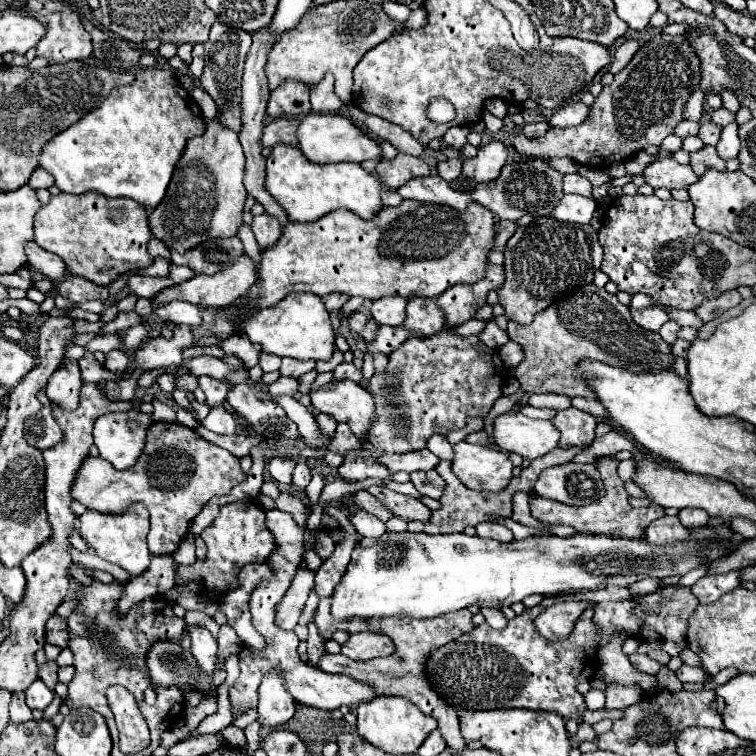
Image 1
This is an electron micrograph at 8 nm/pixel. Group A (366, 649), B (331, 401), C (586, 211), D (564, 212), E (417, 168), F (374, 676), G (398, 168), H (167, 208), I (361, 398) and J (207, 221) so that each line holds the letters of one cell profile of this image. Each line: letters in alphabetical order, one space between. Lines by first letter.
A
B I
C D
E G
F
H J

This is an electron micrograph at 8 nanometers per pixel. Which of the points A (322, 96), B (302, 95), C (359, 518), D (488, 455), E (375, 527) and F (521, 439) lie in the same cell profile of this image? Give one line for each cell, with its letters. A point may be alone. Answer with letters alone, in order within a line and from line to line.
A
B
C E
D
F

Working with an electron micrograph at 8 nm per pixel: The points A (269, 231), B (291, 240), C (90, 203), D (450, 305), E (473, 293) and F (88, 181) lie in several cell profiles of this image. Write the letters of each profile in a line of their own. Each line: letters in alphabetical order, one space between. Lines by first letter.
A
B
C
D E
F

